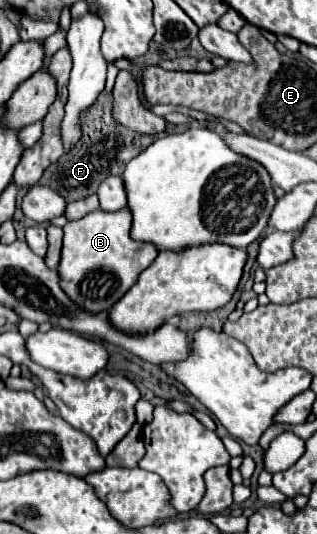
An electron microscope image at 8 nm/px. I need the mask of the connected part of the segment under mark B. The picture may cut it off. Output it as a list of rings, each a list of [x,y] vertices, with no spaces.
[[[126,207],[120,211],[96,209],[84,215],[84,219],[70,221],[64,227],[64,245],[62,245],[62,259],[60,259],[58,273],[62,277],[60,281],[62,289],[68,293],[68,297],[74,303],[86,307],[92,313],[106,311],[136,283],[138,275],[154,263],[158,255],[156,247],[152,247],[152,243],[134,243],[134,239],[130,237],[130,227],[132,227],[132,213]]]

